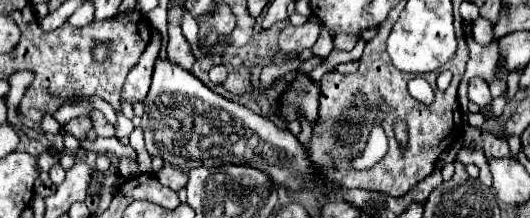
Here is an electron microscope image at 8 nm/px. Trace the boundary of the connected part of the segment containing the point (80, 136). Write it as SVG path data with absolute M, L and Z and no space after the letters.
M73 118L73 120L65 126L65 130L67 130L69 134L73 134L77 140L85 140L87 132L91 130L91 120L89 120L89 118Z

